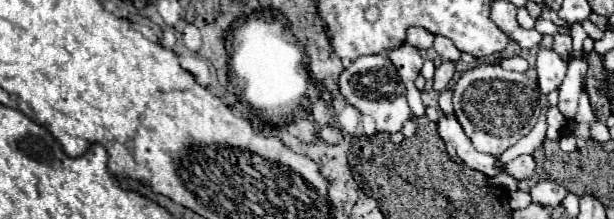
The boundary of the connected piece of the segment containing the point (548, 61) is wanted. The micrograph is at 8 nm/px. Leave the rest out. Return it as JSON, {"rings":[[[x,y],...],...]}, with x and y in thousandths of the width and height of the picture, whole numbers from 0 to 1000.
{"rings":[[[881,219],[875,237],[871,320],[881,429],[894,429],[917,374],[923,329],[923,283],[901,219]]]}

